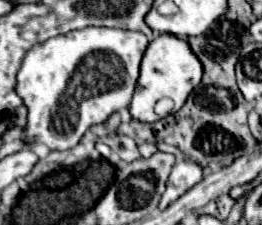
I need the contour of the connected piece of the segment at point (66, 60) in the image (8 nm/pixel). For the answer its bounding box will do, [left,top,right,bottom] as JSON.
[16,26,148,150]

